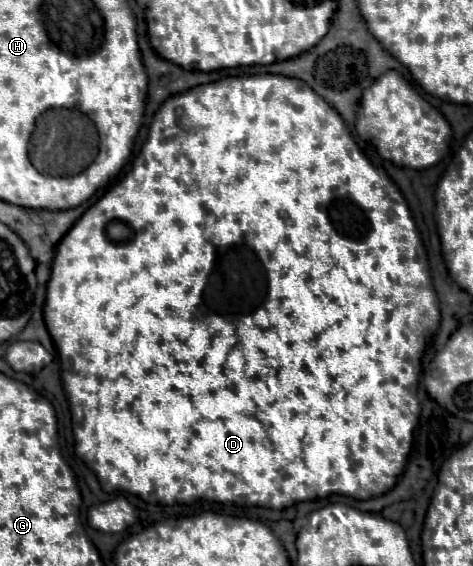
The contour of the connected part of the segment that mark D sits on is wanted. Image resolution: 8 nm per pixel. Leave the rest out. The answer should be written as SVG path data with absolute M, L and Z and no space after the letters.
M240 75L226 77L208 84L198 85L186 93L172 95L164 101L164 105L154 115L150 125L148 141L142 147L140 155L134 159L132 171L119 181L102 197L98 199L74 227L66 233L58 243L58 251L52 263L52 275L48 281L48 293L44 303L44 321L52 335L54 345L60 355L62 367L62 385L68 395L74 429L74 453L98 475L98 481L106 493L119 491L127 499L125 493L135 495L150 504L164 506L190 505L194 501L218 501L232 503L237 506L258 506L268 509L286 509L300 501L312 501L318 497L328 497L332 493L348 495L354 499L370 499L384 495L390 491L398 477L404 471L410 447L412 447L412 431L417 426L420 414L420 403L416 397L416 387L421 375L421 358L426 347L433 341L434 334L440 323L438 299L432 289L432 279L428 275L428 261L424 247L420 243L416 225L408 211L408 205L394 185L394 181L386 175L384 169L376 169L364 153L352 141L348 129L344 127L342 117L334 107L330 107L320 95L316 95L304 81L284 75Z

